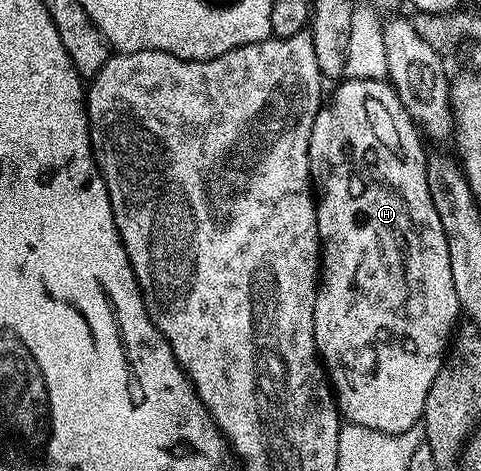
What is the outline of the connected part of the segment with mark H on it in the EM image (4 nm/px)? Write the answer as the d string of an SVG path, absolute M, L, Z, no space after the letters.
M345 78L340 85L329 99L327 96L318 117L314 117L308 154L314 191L318 196L316 216L320 234L320 282L314 301L316 354L322 360L341 416L354 425L366 425L366 429L378 429L382 433L397 435L421 422L426 393L430 393L430 385L434 385L434 377L438 377L440 367L444 364L450 340L457 330L456 318L461 318L462 312L458 293L454 293L454 277L450 277L450 252L446 249L446 233L442 233L442 221L438 221L434 201L430 201L430 185L426 185L428 155L424 151L425 140L421 132L409 117L408 110L397 97L391 82L382 79Z

